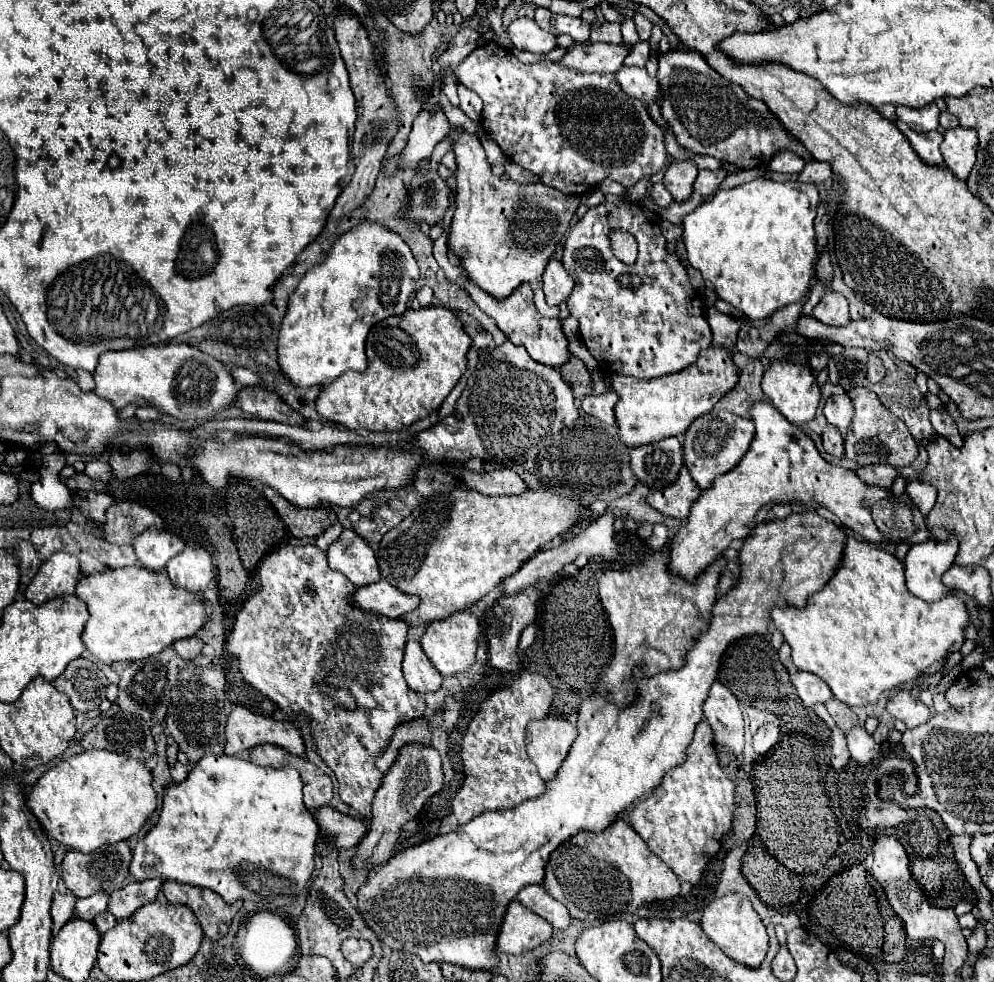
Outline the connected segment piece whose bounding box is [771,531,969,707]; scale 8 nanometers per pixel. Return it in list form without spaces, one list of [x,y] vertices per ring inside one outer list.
[[[849,531],[841,567],[831,577],[827,587],[811,595],[803,609],[793,605],[773,607],[771,621],[791,647],[791,657],[797,669],[819,675],[823,681],[827,681],[839,701],[849,707],[859,707],[877,703],[881,693],[887,693],[905,681],[913,681],[935,661],[945,659],[951,651],[959,651],[965,641],[963,629],[969,623],[969,615],[965,601],[957,595],[947,595],[931,603],[911,595],[905,587],[903,563],[873,543],[855,541],[853,533]]]

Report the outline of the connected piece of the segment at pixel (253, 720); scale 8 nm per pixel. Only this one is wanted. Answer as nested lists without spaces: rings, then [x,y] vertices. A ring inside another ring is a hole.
[[[235,707],[225,725],[225,753],[235,755],[261,743],[275,743],[293,755],[303,755],[305,745],[299,731],[285,721],[251,713],[247,707]]]

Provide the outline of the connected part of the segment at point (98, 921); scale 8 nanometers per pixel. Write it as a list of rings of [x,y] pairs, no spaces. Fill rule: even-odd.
[[[105,911],[105,913],[99,913],[99,917],[95,917],[95,921],[93,921],[93,923],[97,925],[99,933],[107,933],[109,929],[113,929],[113,927],[117,925],[117,919],[115,919],[115,917],[111,917],[111,913],[109,913],[109,911]]]

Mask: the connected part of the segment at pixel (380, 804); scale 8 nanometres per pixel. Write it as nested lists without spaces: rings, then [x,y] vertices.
[[[419,741],[403,745],[399,757],[395,759],[395,765],[383,775],[381,789],[375,793],[371,827],[363,837],[363,841],[359,843],[355,865],[361,867],[365,861],[371,865],[381,865],[383,861],[387,861],[393,853],[401,827],[421,811],[423,803],[433,793],[437,793],[441,785],[443,785],[443,771],[441,771],[441,757],[437,749],[433,749],[431,745],[423,745]]]

